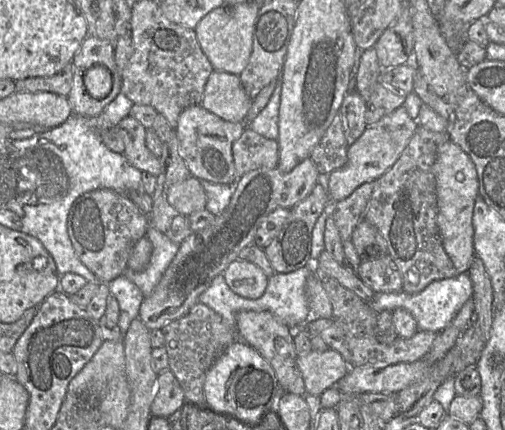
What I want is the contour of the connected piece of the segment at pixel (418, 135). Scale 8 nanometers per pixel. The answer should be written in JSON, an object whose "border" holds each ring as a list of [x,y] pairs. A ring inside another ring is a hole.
{"border":[[[418,125],[397,162],[390,170],[376,180],[365,215],[365,220],[376,227],[386,240],[388,253],[402,275],[402,291],[408,294],[418,294],[434,281],[453,278],[459,275],[444,249],[437,224],[438,204],[433,166],[439,147],[447,141],[450,141],[448,132],[434,132]]]}

